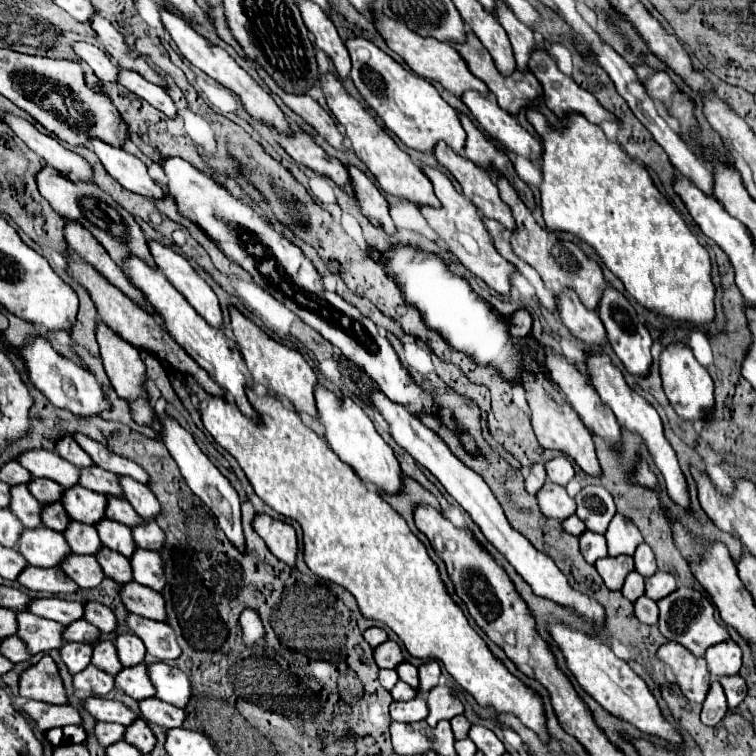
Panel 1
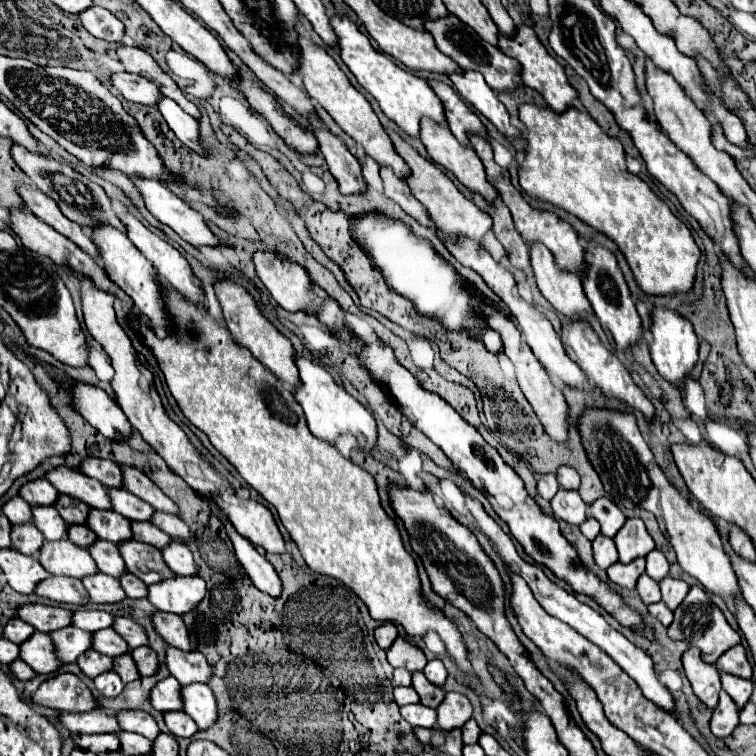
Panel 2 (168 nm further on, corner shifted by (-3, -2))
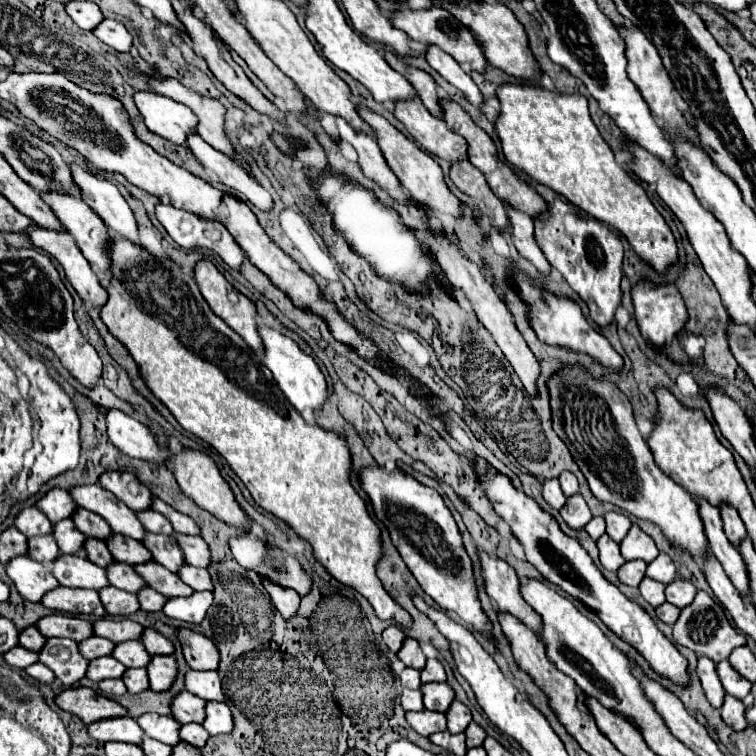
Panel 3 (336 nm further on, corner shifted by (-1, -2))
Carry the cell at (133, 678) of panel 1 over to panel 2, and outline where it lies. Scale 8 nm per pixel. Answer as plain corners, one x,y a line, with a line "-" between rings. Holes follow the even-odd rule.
173,676
161,680
153,690
151,690
151,704
159,712
175,712
183,710
183,700
181,700
181,684

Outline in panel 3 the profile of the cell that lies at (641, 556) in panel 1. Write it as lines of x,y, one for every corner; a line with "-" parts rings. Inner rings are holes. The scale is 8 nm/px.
659,554
653,562
647,564
647,576
661,582
669,584
675,578
675,564
667,554

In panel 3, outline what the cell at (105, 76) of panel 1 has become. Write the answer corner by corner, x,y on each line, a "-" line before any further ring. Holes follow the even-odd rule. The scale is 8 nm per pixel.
145,90
135,92
133,100
145,118
147,128
163,136
165,140
175,144
187,144
187,132
195,132
195,116
181,102

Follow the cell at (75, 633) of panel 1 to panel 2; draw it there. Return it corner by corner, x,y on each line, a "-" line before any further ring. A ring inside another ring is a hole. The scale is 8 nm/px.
105,628
105,630
95,632
93,634
93,648
105,656
111,656
111,658
131,652
131,648
125,644
125,640
113,628

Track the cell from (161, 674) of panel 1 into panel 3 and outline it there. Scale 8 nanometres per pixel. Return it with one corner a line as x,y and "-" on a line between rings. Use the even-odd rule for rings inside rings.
215,700
205,702
205,720
203,720
201,726
211,736
221,734
221,732
231,732
233,716
231,716
231,710
227,708
227,704
225,702
215,702

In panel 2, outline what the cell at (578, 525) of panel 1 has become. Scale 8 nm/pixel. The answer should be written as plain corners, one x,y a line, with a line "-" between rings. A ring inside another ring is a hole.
587,518
579,528
581,528
581,532
583,532
589,540
595,540
595,536
601,532
601,526
599,526
599,522
597,522
595,518

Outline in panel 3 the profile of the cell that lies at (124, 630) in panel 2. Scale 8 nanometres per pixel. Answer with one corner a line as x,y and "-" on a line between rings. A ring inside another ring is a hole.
143,628
143,634
139,638
139,642
145,646
147,652
151,654
173,654
173,644
171,640
167,640
165,636
161,636
157,630
153,628

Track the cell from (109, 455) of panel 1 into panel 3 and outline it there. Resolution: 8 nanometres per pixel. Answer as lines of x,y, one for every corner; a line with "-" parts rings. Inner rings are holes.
153,496
153,500
151,500
151,508
157,510
157,512
161,512
161,514
173,524
175,532
181,532
181,534
199,534
197,524
195,524
189,516
177,512
177,510
171,508
169,504
163,504
163,502
161,502
159,498
155,498
155,496

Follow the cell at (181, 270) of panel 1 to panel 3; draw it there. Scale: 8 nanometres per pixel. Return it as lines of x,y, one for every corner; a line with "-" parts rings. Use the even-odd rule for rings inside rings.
69,164
69,168
71,168
75,184
79,184
83,192
85,204
89,204
101,216
101,220
113,230
115,236
127,238
129,242
143,248
133,210
129,208
127,200
117,190
117,186
109,182
107,178
97,178
75,164

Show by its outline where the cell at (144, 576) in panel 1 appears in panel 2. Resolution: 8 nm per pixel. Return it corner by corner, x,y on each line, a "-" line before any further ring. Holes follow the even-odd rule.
177,576
171,580
163,580
159,584
151,584
149,602
161,612
181,616
195,610
201,604
201,600
205,598
205,588
205,580
199,576

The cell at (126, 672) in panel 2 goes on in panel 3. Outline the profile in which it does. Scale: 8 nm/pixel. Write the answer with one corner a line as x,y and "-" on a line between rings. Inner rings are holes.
127,668
123,674
123,682
127,686
127,690
131,694
137,694
145,688
149,688
149,680
147,680
147,672
145,668

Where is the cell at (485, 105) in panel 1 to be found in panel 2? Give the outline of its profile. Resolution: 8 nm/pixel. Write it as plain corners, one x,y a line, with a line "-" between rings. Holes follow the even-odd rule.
463,70
461,74
449,74
455,90
465,102
469,102
477,112
481,112
489,122
497,126
503,136
519,136
519,130
511,126
509,114
503,104
497,100
497,94
487,86
483,76
475,70

